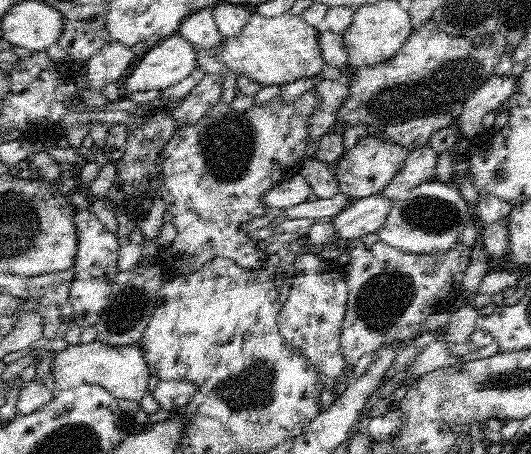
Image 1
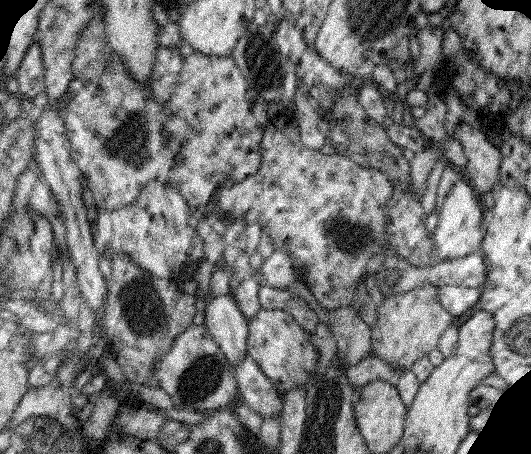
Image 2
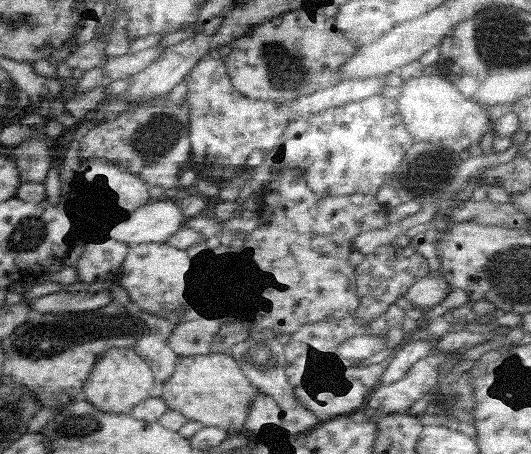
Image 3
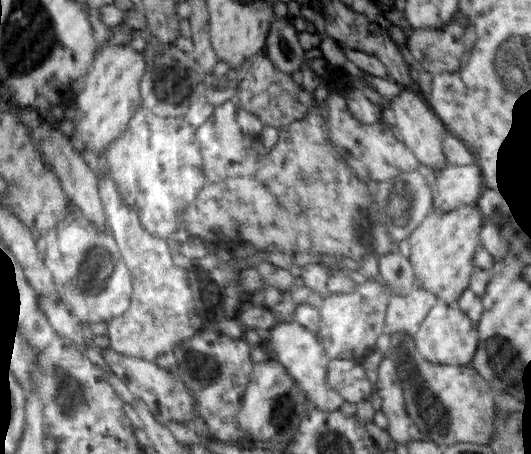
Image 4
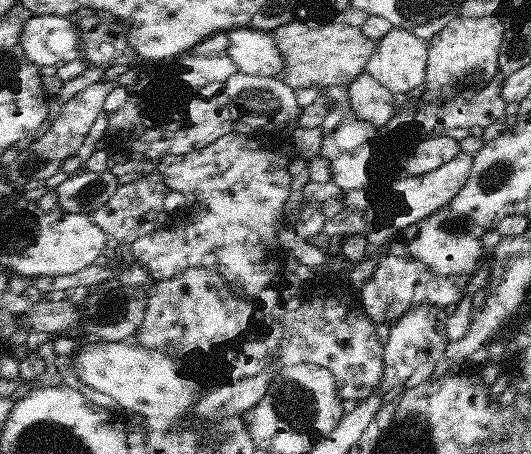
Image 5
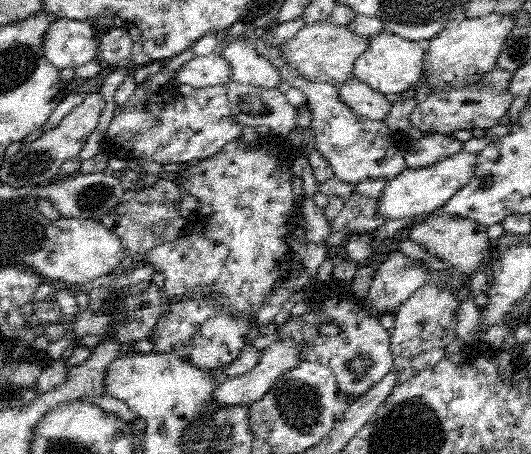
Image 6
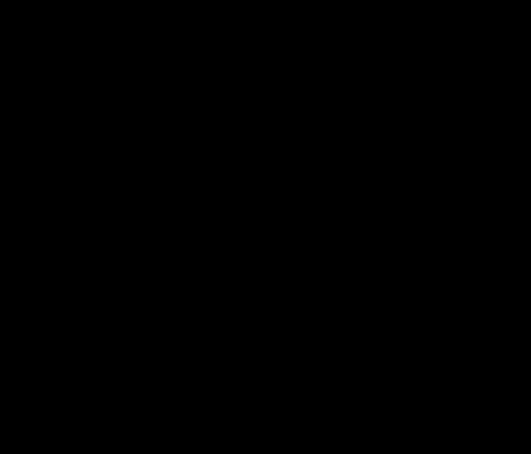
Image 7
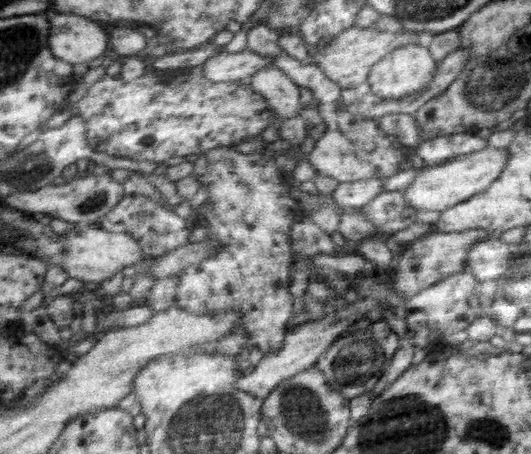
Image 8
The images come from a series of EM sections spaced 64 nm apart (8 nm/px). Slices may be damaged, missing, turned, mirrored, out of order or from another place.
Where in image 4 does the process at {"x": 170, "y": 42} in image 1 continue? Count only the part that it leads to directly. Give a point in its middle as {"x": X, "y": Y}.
{"x": 422, "y": 132}

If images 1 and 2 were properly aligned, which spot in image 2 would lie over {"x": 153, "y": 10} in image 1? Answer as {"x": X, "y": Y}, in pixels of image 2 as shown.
{"x": 515, "y": 239}

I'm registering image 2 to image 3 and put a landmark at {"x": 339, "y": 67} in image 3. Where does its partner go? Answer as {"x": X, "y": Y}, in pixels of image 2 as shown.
{"x": 135, "y": 100}

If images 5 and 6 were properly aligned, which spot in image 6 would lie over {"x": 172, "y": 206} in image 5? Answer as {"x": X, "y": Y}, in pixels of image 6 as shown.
{"x": 182, "y": 213}

